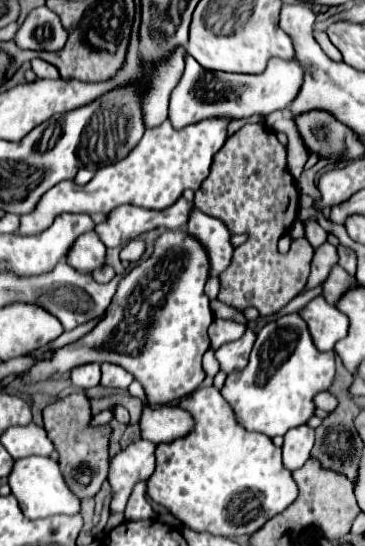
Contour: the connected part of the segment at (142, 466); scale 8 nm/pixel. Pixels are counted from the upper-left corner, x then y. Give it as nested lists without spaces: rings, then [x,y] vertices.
[[[137,440],[123,448],[117,456],[109,458],[109,476],[111,486],[111,510],[125,512],[127,498],[133,486],[141,480],[147,480],[155,470],[155,444],[147,440]]]

